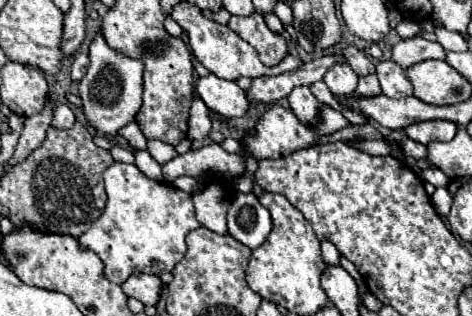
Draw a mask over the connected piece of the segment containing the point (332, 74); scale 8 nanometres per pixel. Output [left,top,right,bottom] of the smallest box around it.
[324,63,358,95]

